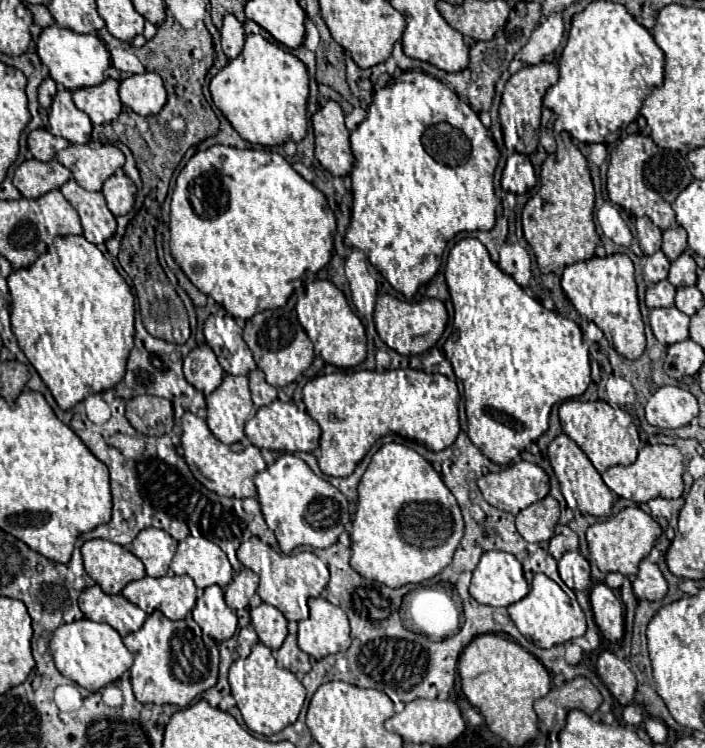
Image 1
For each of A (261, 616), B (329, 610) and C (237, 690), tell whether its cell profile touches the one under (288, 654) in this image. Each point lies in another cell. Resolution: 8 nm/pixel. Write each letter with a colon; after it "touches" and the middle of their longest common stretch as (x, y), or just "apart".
A: touches (282, 643)
B: touches (302, 649)
C: touches (283, 667)

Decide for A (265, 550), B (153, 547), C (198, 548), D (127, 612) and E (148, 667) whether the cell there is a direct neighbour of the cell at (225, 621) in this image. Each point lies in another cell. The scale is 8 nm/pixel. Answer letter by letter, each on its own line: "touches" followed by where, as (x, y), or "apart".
A: apart
B: apart
C: touches (216, 585)
D: apart
E: touches (204, 632)

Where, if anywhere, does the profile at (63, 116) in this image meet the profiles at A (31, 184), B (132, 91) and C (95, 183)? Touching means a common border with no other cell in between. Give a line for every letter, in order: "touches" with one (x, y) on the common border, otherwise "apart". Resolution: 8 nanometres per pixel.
A: apart
B: apart
C: touches (81, 143)

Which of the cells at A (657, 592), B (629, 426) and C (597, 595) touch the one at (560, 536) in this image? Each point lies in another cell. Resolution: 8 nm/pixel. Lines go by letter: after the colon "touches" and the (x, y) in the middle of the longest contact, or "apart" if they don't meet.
A: apart
B: apart
C: apart

